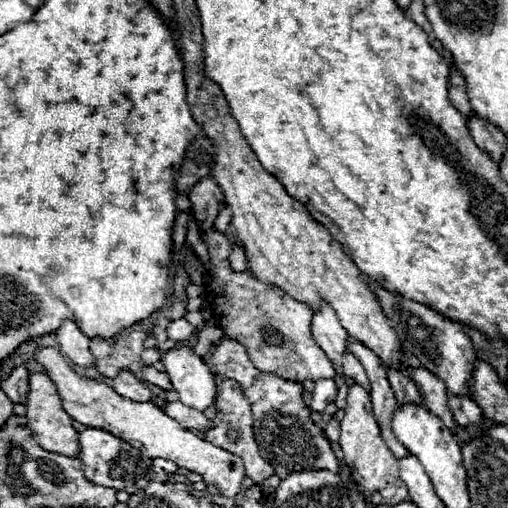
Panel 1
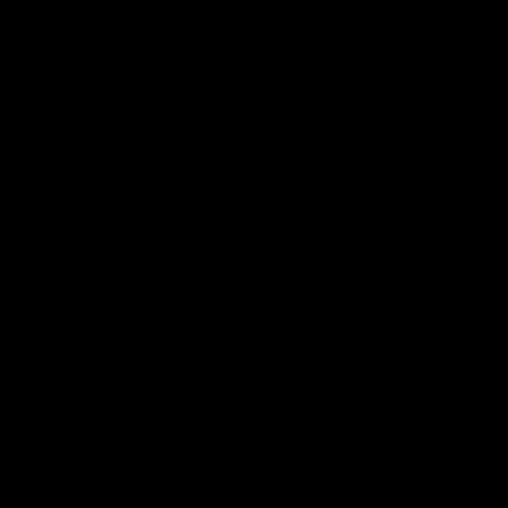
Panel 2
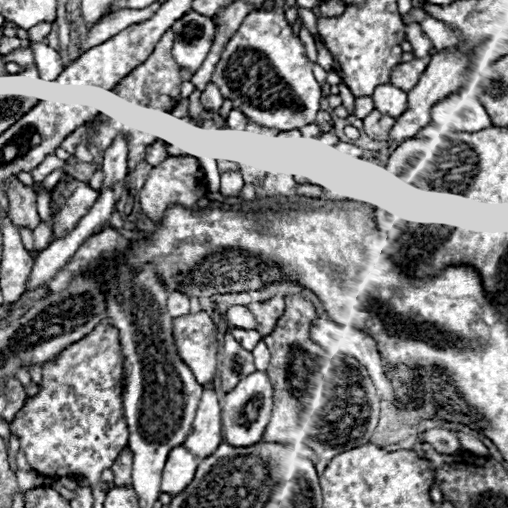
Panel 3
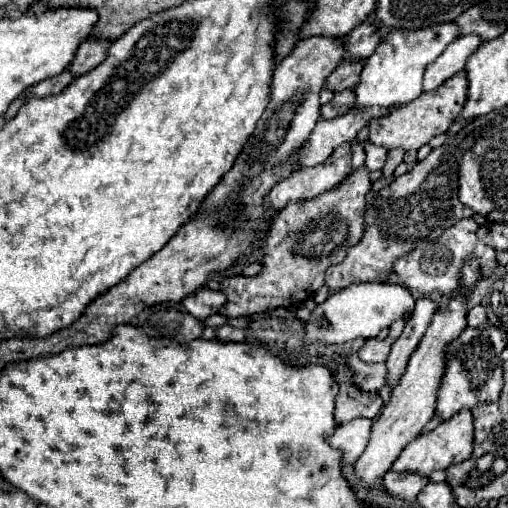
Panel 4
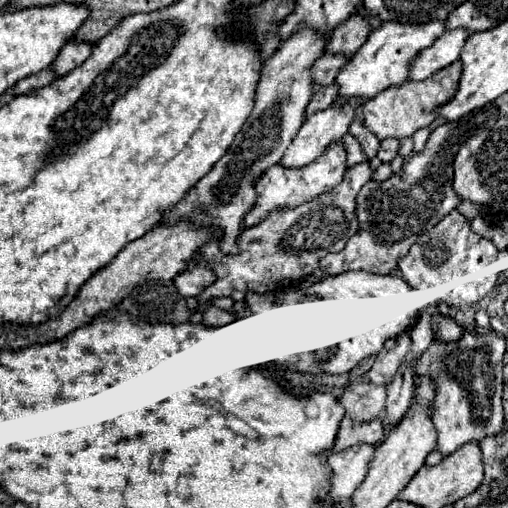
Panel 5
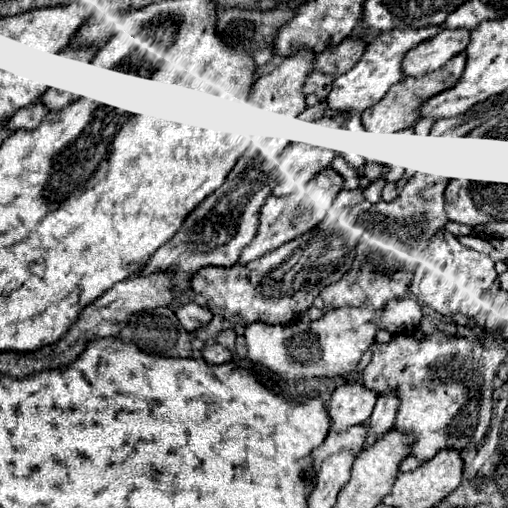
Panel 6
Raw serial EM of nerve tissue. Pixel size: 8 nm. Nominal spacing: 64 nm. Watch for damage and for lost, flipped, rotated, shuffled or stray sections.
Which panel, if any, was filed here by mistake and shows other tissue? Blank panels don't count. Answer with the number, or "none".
3

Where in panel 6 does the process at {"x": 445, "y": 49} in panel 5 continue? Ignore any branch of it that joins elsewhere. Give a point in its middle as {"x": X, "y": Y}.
{"x": 426, "y": 59}

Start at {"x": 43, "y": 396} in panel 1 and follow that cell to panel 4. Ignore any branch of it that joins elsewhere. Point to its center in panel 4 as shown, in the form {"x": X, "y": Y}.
{"x": 452, "y": 442}

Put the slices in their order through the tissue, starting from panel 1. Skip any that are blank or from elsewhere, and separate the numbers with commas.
1, 4, 5, 6

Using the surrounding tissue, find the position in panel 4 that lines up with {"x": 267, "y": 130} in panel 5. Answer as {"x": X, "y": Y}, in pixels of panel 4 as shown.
{"x": 270, "y": 140}

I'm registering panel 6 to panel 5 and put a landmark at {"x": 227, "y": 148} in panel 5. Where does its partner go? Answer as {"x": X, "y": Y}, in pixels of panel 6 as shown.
{"x": 226, "y": 178}

